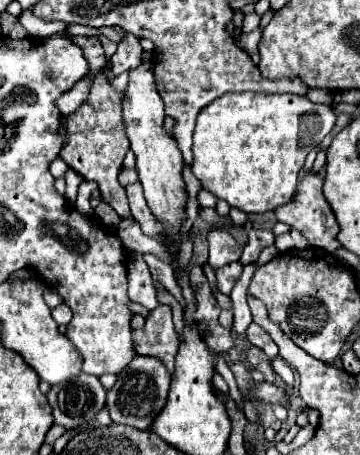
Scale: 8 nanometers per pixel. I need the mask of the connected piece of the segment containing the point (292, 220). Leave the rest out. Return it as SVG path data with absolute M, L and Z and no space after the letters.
M308 172L304 176L304 180L300 180L296 200L290 202L290 204L286 204L286 206L280 206L276 210L276 216L278 216L280 222L284 222L284 224L288 224L288 226L292 226L296 230L300 230L302 236L310 242L310 246L322 248L326 252L334 252L334 250L342 248L340 242L336 240L336 236L340 232L340 226L336 224L334 212L332 212L332 208L328 206L328 202L322 196L322 178L316 176L316 174L312 174L312 172Z

